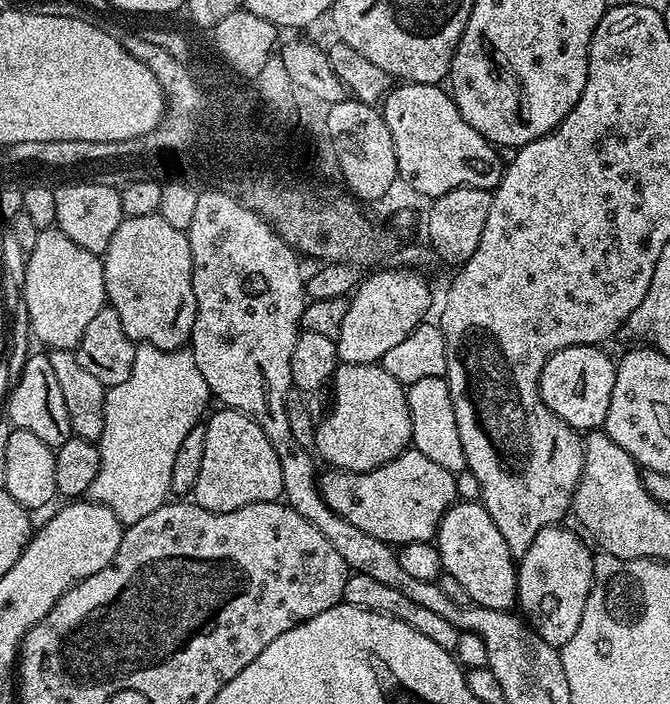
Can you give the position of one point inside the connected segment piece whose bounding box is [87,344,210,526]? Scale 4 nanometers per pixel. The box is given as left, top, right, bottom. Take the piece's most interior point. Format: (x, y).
(146, 418)

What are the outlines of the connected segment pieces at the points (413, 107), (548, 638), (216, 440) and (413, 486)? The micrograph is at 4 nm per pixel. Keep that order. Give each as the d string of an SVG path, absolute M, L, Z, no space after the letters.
M400 82L393 87L382 102L382 111L386 126L394 138L396 170L401 181L405 180L420 196L435 198L450 190L459 188L486 188L495 190L502 175L501 153L474 126L462 118L458 106L452 101L447 91L443 92L440 84L410 84Z
M552 525L540 530L527 548L526 554L519 557L516 577L517 603L525 621L544 642L561 648L578 630L578 624L582 620L582 613L586 606L586 598L589 597L592 589L594 560L593 552L590 552L583 540L561 525Z
M226 407L219 411L209 415L204 424L206 450L194 489L195 503L211 512L233 512L242 506L279 501L284 494L282 466L278 466L278 454L274 454L270 438L244 412Z
M414 447L369 472L328 470L319 477L320 492L330 510L346 518L350 526L358 526L358 530L366 530L366 534L374 534L374 538L393 546L435 537L440 519L449 506L457 503L456 480L450 470Z

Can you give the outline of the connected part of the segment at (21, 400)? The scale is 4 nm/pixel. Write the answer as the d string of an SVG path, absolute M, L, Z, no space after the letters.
M32 354L23 361L7 395L6 406L6 416L13 428L30 430L30 434L42 438L42 442L49 444L53 450L73 439L70 414L66 414L66 401L62 399L58 378L54 378L54 369L51 368L47 355Z

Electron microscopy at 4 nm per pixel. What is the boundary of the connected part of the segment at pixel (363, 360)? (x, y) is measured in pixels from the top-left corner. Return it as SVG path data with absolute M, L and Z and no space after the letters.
M389 266L373 276L365 275L348 302L348 313L336 340L341 364L375 364L383 361L386 350L398 346L406 334L425 323L432 292L419 271L407 266Z

